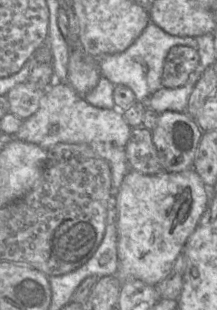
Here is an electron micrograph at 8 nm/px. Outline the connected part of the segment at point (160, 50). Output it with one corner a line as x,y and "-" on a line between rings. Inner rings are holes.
150,21
140,36
125,51
99,57
99,68
103,77
114,85
129,87
134,92
136,100
142,102
163,88
162,76
165,59
170,49
179,45
198,49
197,38
171,35

